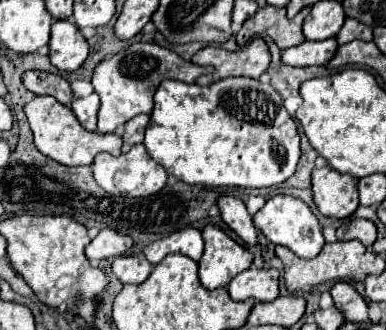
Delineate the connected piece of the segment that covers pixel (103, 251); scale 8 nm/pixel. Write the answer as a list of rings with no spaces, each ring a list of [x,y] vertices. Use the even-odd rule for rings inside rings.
[[[103,229],[87,247],[85,255],[89,261],[107,261],[111,257],[125,255],[131,249],[133,241],[127,235],[119,235],[113,229]]]

